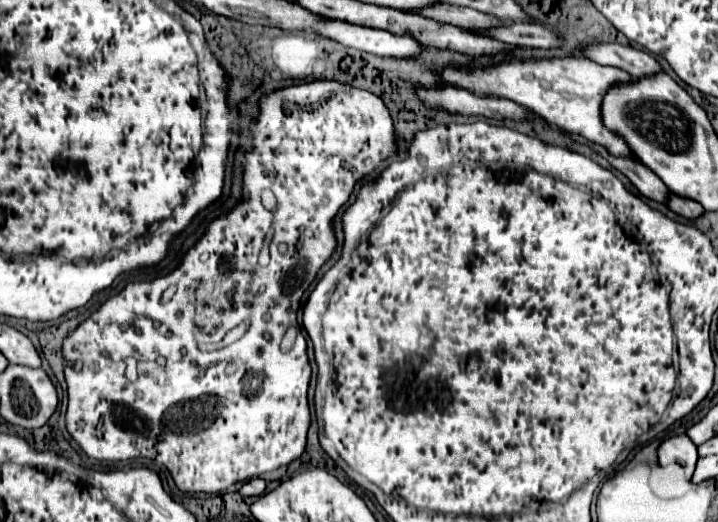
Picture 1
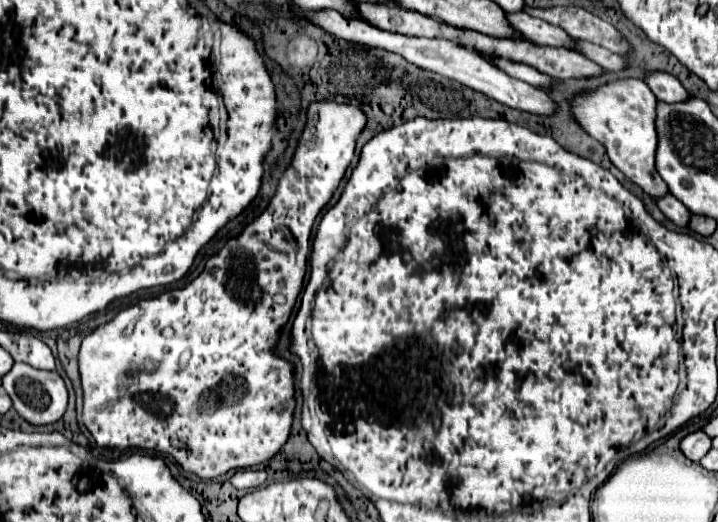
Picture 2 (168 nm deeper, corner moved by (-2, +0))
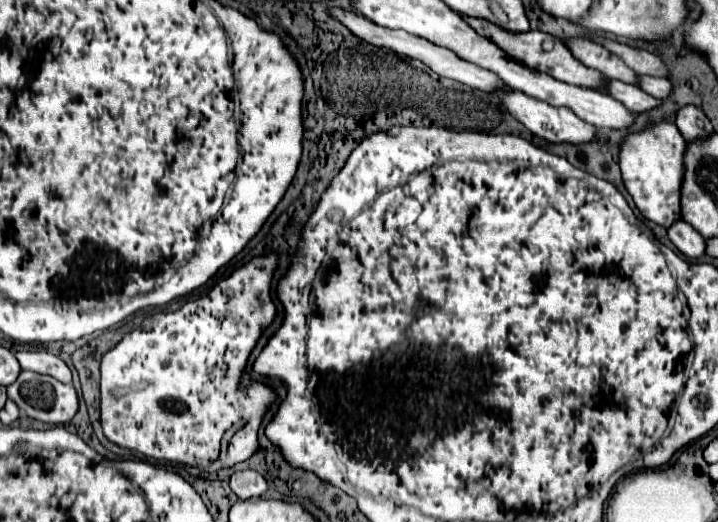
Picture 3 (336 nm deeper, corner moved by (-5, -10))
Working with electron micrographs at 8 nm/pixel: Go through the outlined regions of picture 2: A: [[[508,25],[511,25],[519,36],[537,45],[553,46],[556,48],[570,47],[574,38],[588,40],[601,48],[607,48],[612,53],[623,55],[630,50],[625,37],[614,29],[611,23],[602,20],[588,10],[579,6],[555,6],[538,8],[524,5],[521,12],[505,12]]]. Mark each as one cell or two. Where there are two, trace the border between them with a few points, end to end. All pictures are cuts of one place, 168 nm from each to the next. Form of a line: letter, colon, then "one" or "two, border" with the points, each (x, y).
A: two, border (522, 11), (542, 18), (561, 28), (572, 39)

